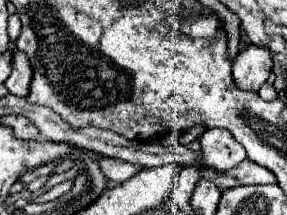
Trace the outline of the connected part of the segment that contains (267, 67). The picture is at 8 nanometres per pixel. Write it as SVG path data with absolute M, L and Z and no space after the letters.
M249 45L233 63L233 81L237 89L259 91L271 73L271 57L265 47Z

